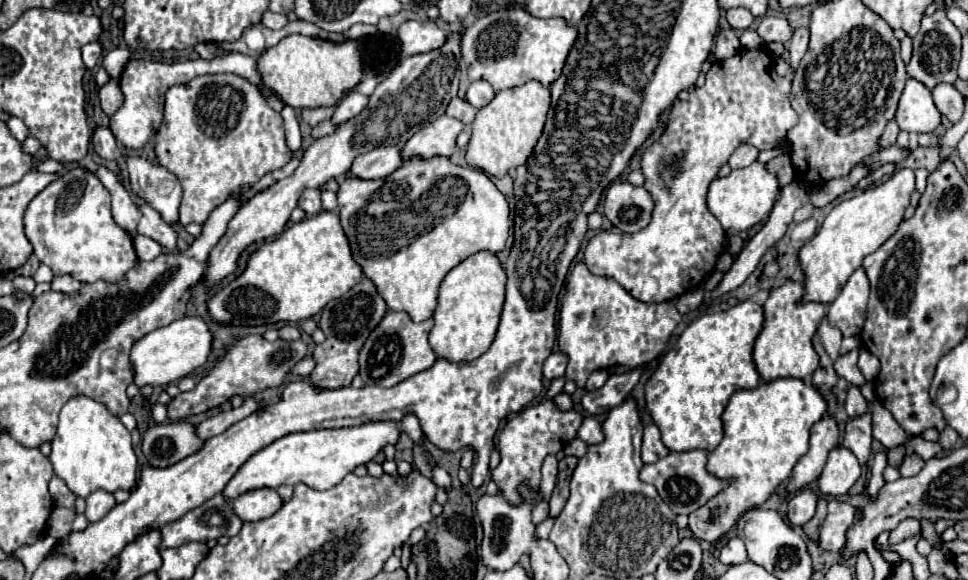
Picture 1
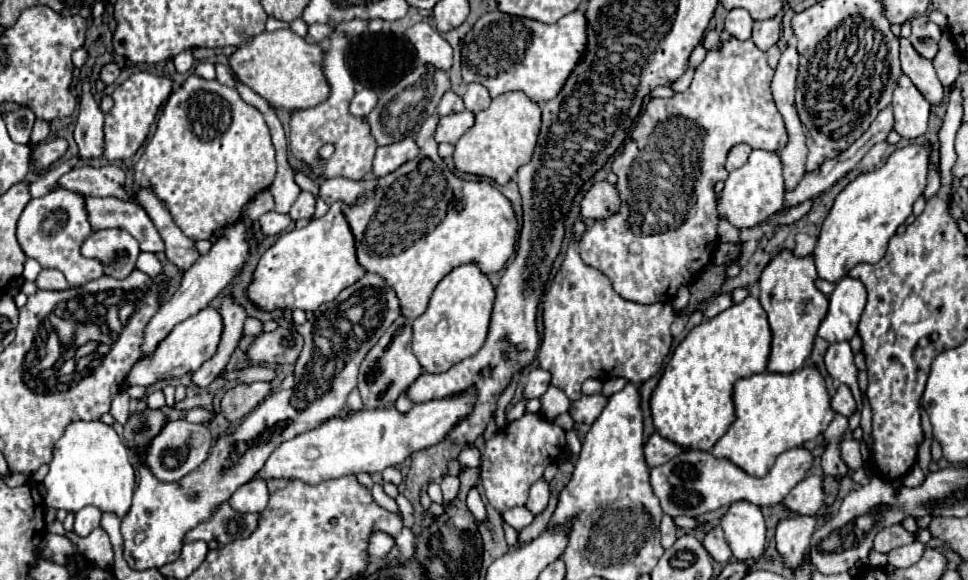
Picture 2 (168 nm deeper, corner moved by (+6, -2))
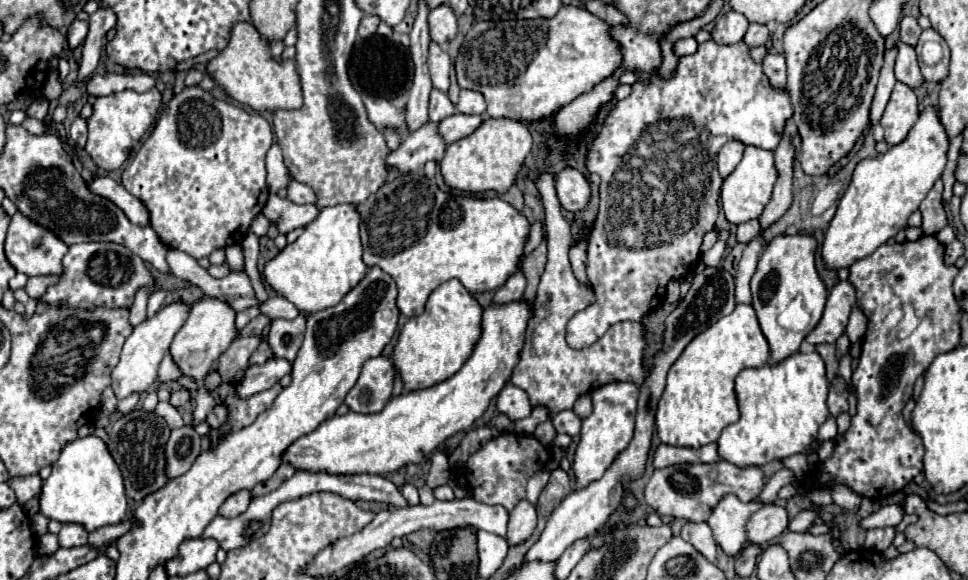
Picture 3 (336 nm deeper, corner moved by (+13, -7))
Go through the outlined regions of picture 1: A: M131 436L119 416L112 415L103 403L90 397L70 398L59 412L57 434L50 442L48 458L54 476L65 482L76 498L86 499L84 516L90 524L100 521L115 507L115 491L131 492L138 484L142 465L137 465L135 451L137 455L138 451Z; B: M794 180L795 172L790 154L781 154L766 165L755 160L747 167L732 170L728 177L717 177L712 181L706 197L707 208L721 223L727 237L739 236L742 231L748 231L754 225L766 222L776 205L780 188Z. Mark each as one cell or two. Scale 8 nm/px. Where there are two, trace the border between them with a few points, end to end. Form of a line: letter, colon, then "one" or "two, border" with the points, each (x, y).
A: two, border (112, 494), (106, 490), (98, 489), (85, 498)
B: two, border (766, 165), (777, 177), (780, 187)

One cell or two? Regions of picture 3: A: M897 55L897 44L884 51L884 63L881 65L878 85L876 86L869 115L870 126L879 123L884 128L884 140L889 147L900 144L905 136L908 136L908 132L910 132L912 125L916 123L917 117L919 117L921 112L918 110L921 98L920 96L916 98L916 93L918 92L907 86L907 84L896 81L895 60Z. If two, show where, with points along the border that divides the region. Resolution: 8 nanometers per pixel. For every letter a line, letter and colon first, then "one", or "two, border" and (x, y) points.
A: two, border (897, 81), (893, 85), (878, 120), (879, 122)

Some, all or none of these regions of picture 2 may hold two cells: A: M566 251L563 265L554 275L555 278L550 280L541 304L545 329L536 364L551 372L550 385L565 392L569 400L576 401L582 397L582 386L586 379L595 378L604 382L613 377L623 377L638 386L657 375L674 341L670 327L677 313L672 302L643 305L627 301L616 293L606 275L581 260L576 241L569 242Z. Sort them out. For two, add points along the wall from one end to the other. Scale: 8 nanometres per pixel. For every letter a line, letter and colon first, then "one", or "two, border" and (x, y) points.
A: one

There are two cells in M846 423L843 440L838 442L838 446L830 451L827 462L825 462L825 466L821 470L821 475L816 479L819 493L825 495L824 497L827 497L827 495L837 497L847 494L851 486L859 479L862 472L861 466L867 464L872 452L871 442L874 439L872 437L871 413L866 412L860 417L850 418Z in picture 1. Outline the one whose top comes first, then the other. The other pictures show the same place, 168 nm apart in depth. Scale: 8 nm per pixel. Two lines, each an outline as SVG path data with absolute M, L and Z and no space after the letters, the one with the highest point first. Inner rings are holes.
M866 412L860 417L850 418L846 422L843 440L838 442L838 448L844 446L849 449L861 465L866 465L871 455L872 418L871 413Z
M844 446L833 448L821 470L821 475L816 479L819 493L825 495L824 497L847 494L861 475L861 466L849 449Z

